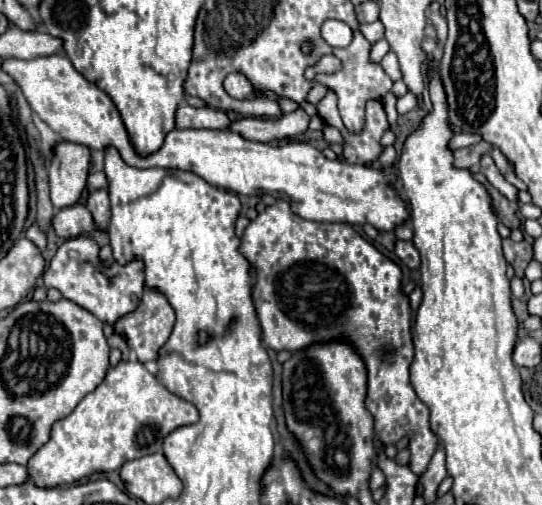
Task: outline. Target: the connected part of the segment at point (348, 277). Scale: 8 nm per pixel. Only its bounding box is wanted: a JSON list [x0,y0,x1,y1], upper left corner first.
[241,200,437,474]

